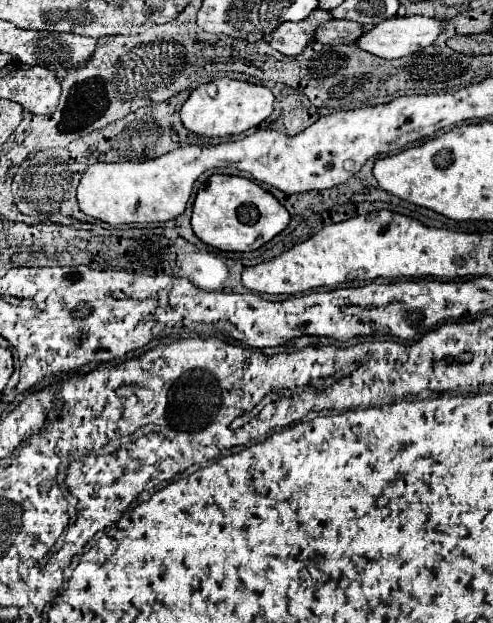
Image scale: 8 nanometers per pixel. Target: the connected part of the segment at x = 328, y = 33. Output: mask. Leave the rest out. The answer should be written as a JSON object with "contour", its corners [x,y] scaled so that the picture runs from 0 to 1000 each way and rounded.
{"contour":[[[673,32],[653,39],[641,48],[641,64],[653,71],[714,71],[738,55],[734,39],[726,35],[702,35],[702,32]]]}

